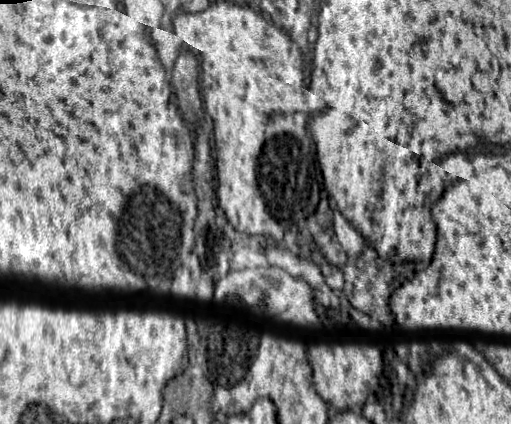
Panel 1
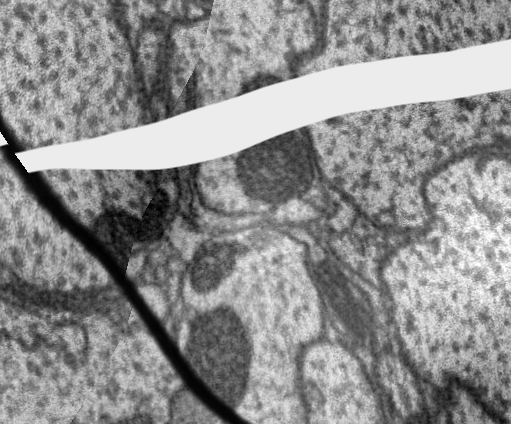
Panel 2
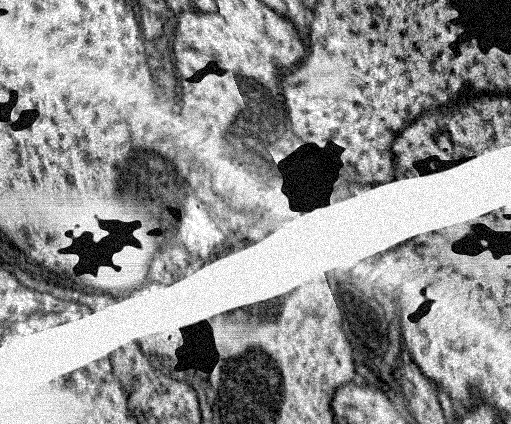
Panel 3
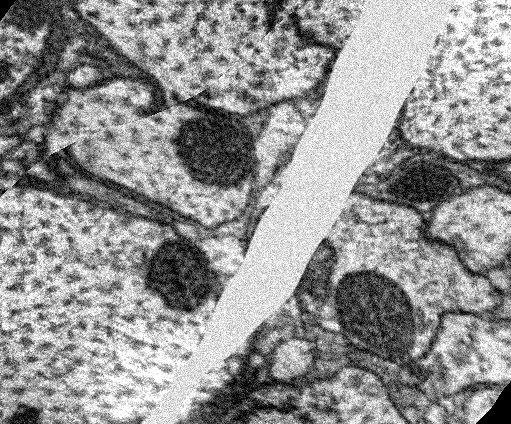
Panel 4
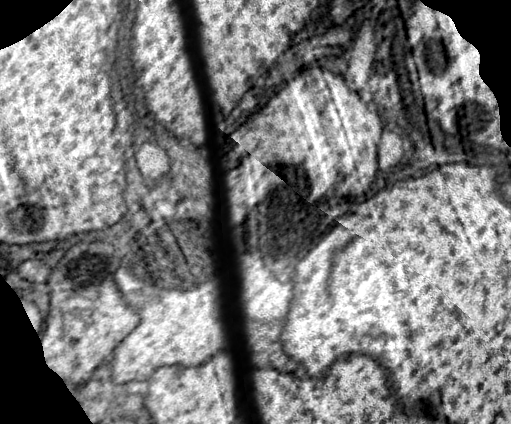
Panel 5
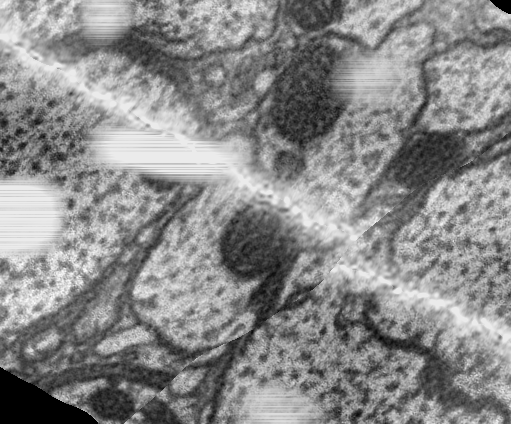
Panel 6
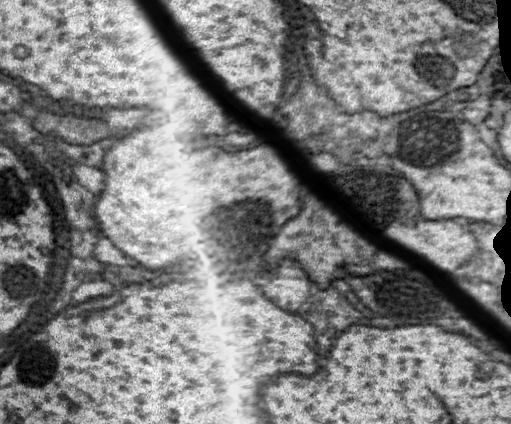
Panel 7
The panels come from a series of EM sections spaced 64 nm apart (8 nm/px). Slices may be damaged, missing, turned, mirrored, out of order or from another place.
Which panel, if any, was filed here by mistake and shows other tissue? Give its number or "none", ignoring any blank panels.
none

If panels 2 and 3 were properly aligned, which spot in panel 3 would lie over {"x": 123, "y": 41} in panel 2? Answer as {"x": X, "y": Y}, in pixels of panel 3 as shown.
{"x": 129, "y": 20}

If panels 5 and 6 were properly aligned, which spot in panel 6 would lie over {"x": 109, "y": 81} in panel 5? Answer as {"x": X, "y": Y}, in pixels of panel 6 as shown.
{"x": 133, "y": 34}

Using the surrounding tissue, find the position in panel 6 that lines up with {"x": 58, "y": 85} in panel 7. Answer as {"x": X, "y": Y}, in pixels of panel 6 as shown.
{"x": 53, "y": 305}

